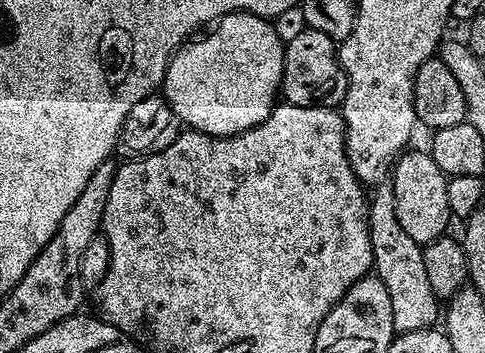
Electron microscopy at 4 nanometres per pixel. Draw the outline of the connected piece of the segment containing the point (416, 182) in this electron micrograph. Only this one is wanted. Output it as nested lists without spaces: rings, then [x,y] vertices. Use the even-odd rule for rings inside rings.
[[[406,150],[397,157],[391,168],[391,183],[395,194],[395,215],[399,218],[399,226],[410,238],[422,246],[438,240],[450,231],[451,213],[447,202],[447,186],[449,181],[435,166],[428,151],[412,152]]]

